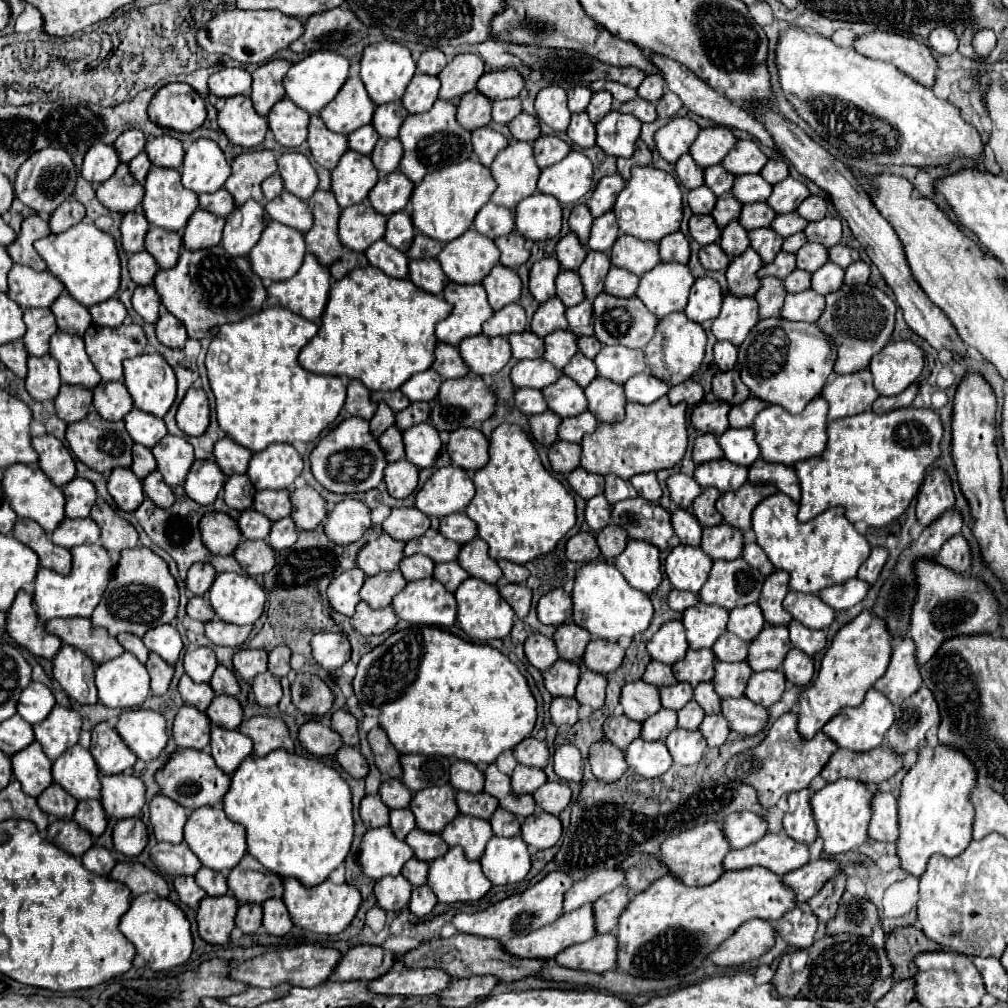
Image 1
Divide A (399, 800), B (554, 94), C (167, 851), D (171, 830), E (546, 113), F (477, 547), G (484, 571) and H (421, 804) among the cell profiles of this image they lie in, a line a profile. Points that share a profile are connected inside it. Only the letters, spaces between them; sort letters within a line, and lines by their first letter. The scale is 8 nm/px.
A
B E
C
D
F G
H

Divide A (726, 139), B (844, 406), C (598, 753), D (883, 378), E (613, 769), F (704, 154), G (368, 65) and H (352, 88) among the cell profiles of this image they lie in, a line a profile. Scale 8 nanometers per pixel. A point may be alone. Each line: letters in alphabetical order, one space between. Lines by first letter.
A F
B
C E
D
G
H

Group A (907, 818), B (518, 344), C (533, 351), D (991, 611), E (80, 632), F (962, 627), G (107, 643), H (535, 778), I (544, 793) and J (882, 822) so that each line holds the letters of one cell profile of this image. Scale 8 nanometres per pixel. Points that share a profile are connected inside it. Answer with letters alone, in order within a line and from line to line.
A
B C
D F
E G
H
I
J

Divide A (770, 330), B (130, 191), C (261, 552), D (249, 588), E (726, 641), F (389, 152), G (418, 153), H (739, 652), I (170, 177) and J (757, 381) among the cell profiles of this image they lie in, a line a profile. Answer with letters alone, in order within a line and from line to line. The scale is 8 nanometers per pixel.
A J
B
C
D
E H
F
G
I

